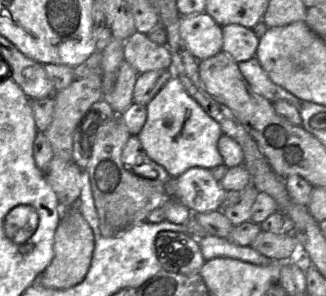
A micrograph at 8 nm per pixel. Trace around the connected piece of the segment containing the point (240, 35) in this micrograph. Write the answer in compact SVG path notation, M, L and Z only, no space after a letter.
M238 24L222 26L223 43L221 51L237 63L256 56L259 39L252 29Z

